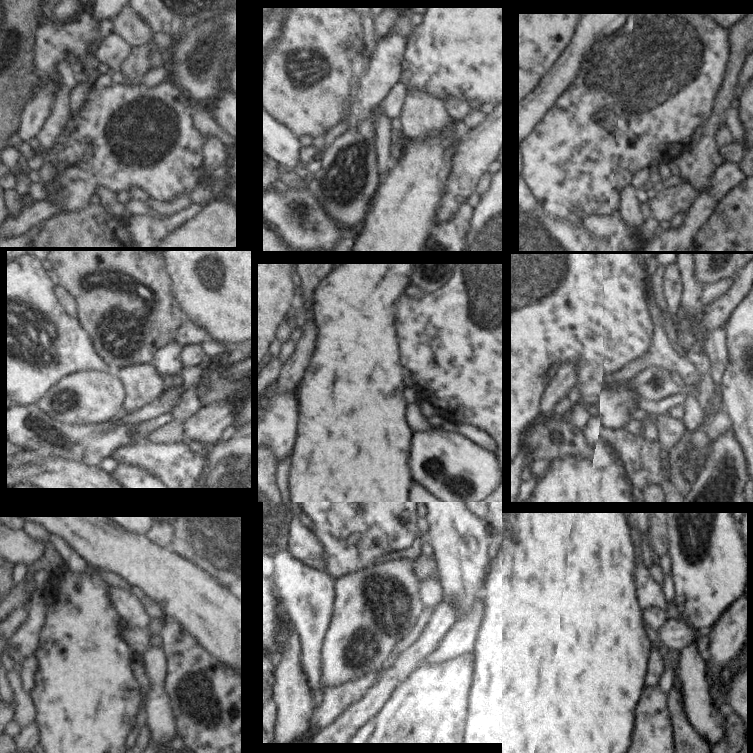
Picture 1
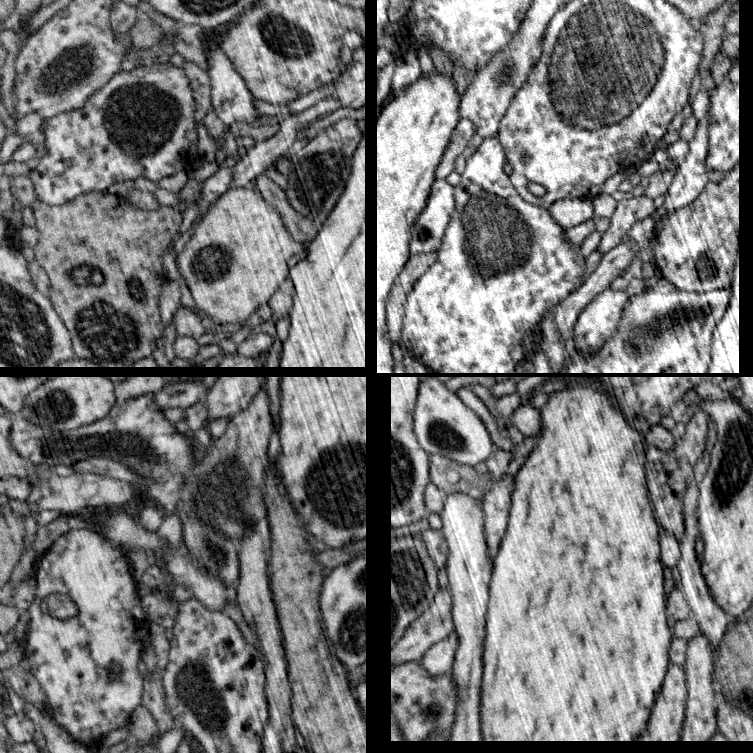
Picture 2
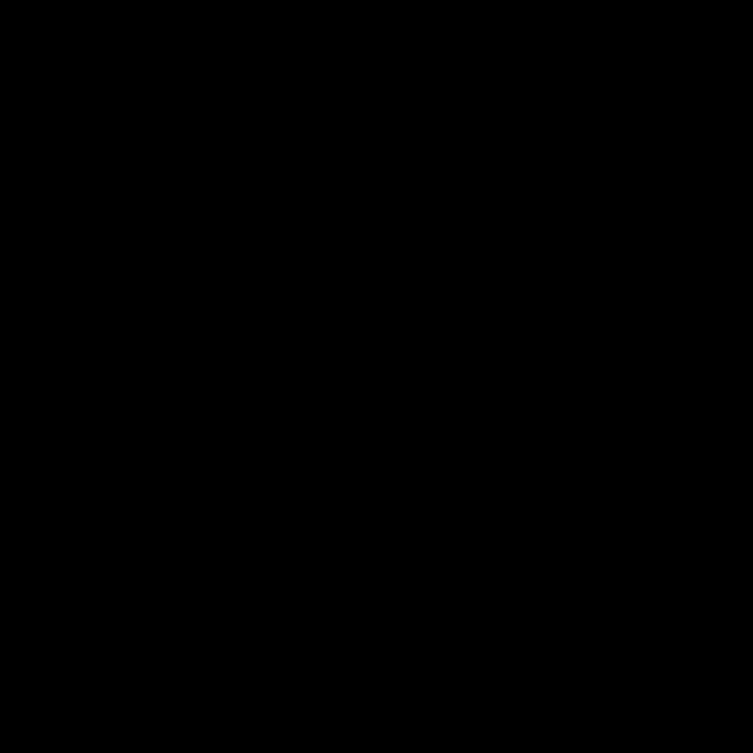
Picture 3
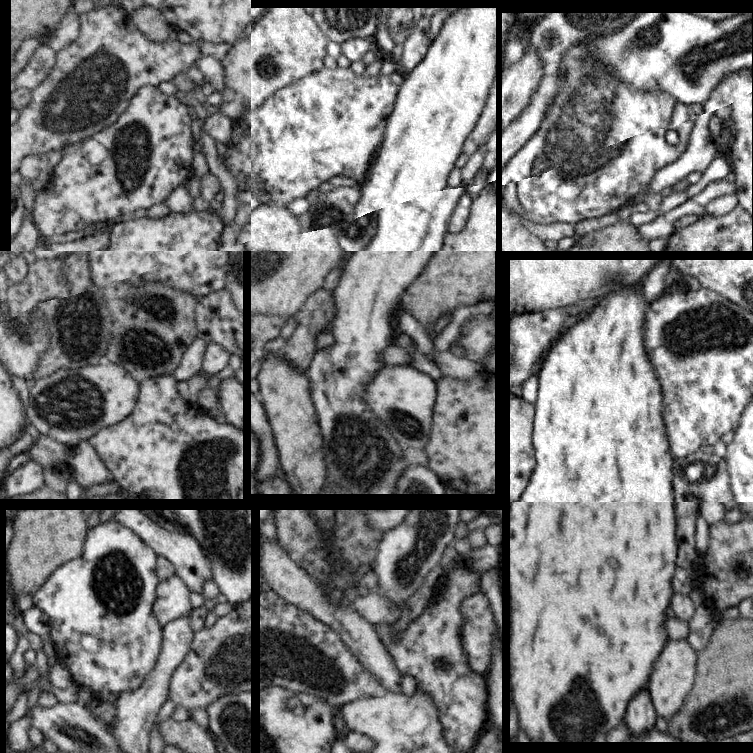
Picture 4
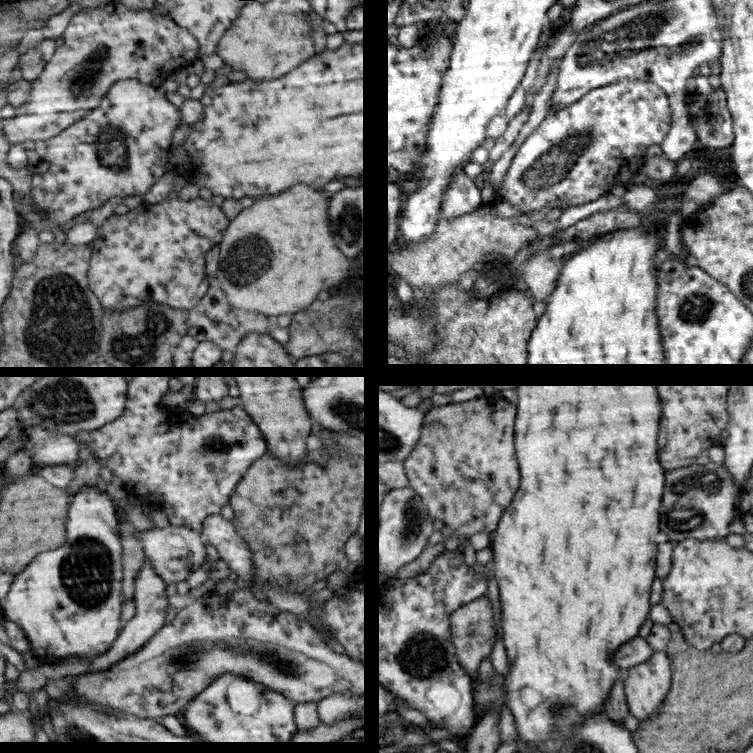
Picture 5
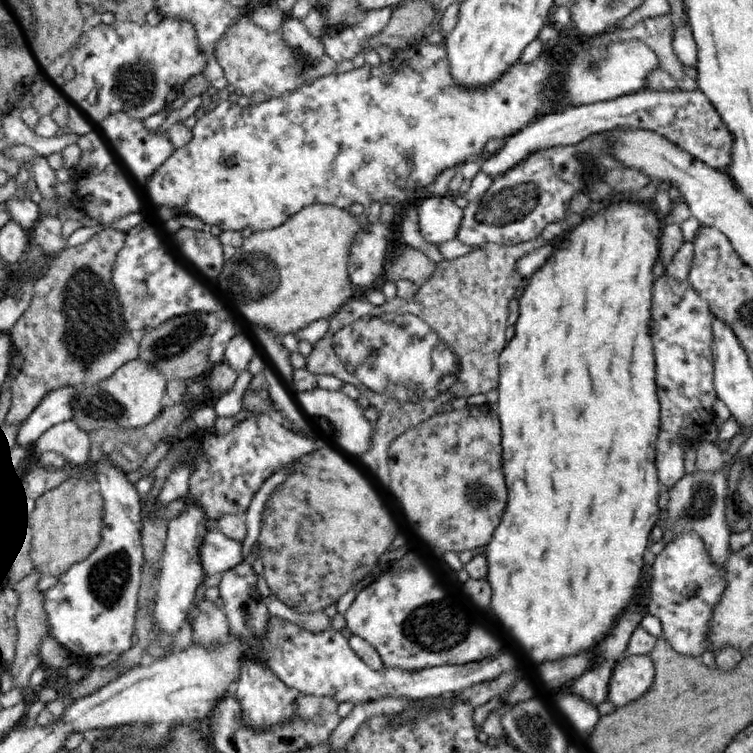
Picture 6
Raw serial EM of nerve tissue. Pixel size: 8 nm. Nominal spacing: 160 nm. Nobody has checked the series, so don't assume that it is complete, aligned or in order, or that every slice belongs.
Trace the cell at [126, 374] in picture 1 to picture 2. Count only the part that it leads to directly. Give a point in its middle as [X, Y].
[149, 381]

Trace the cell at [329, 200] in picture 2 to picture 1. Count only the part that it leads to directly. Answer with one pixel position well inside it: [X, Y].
[344, 187]

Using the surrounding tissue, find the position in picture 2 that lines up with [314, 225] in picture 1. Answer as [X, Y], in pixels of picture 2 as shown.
[293, 194]

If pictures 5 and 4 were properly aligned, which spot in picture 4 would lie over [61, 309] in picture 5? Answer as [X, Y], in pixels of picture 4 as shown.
[80, 310]

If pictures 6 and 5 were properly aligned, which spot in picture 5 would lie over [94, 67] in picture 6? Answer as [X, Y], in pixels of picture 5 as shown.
[90, 49]

